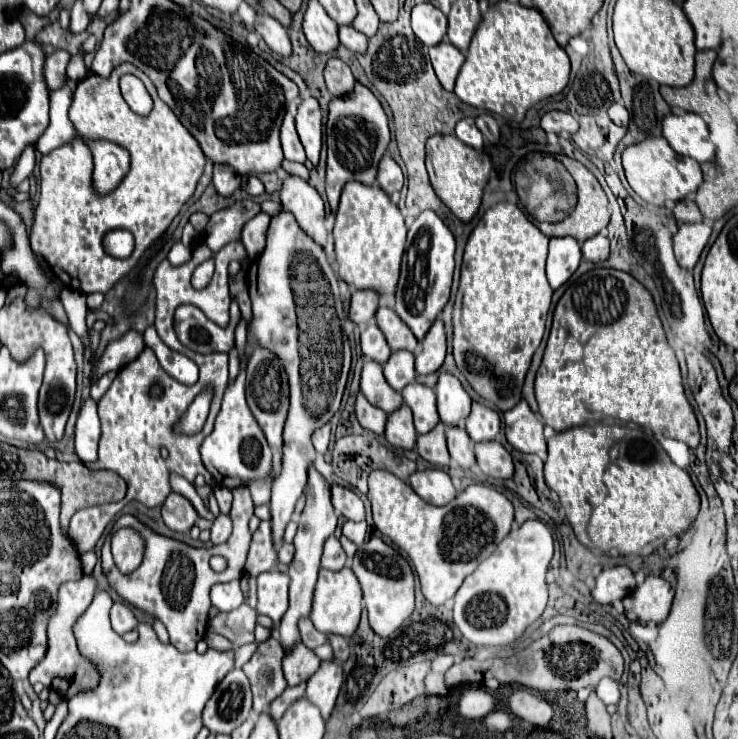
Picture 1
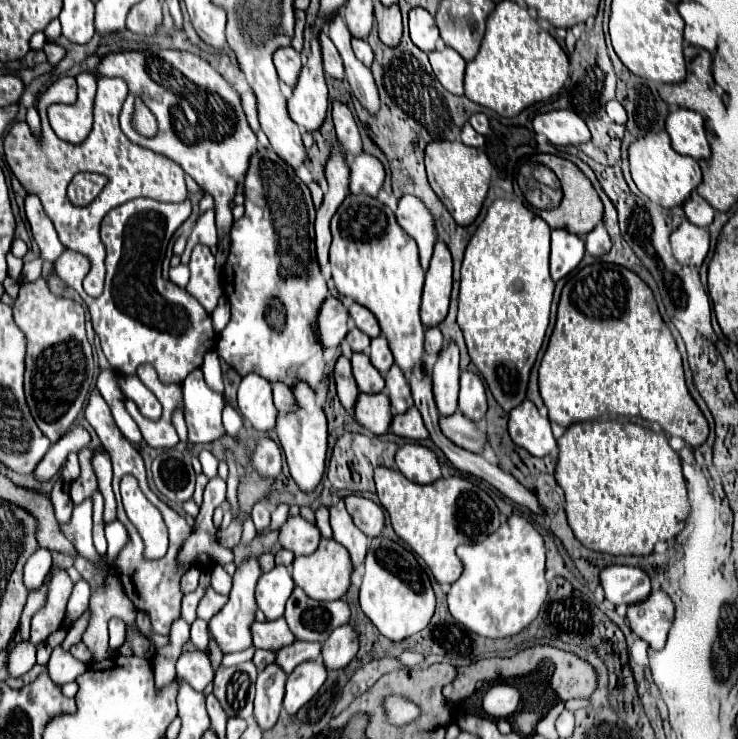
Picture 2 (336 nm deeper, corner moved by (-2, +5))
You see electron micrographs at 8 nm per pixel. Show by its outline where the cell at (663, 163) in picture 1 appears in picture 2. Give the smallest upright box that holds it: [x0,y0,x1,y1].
[629,132,701,208]

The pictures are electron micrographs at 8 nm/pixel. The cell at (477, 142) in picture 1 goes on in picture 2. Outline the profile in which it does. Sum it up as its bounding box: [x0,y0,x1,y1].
[461,122,485,148]

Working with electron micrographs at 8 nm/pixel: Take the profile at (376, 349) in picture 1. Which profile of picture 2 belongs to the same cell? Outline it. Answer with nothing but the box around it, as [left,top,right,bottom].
[345,328,371,352]

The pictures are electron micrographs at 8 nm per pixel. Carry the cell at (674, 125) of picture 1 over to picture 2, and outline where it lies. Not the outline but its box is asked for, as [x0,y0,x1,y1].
[667,108,709,160]

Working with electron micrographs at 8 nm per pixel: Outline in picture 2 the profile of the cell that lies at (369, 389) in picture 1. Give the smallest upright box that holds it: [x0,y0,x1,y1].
[351,352,385,394]

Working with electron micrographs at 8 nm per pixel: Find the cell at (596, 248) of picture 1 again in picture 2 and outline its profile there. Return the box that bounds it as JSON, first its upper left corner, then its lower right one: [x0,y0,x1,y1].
[585,224,611,256]

